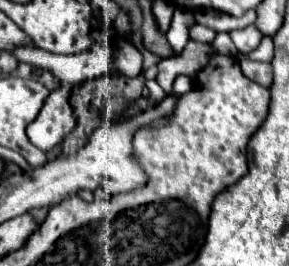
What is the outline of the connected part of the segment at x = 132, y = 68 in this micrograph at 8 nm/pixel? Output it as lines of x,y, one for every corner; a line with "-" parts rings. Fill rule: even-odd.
127,39
116,42
114,61
119,73
134,78
142,73
142,53

